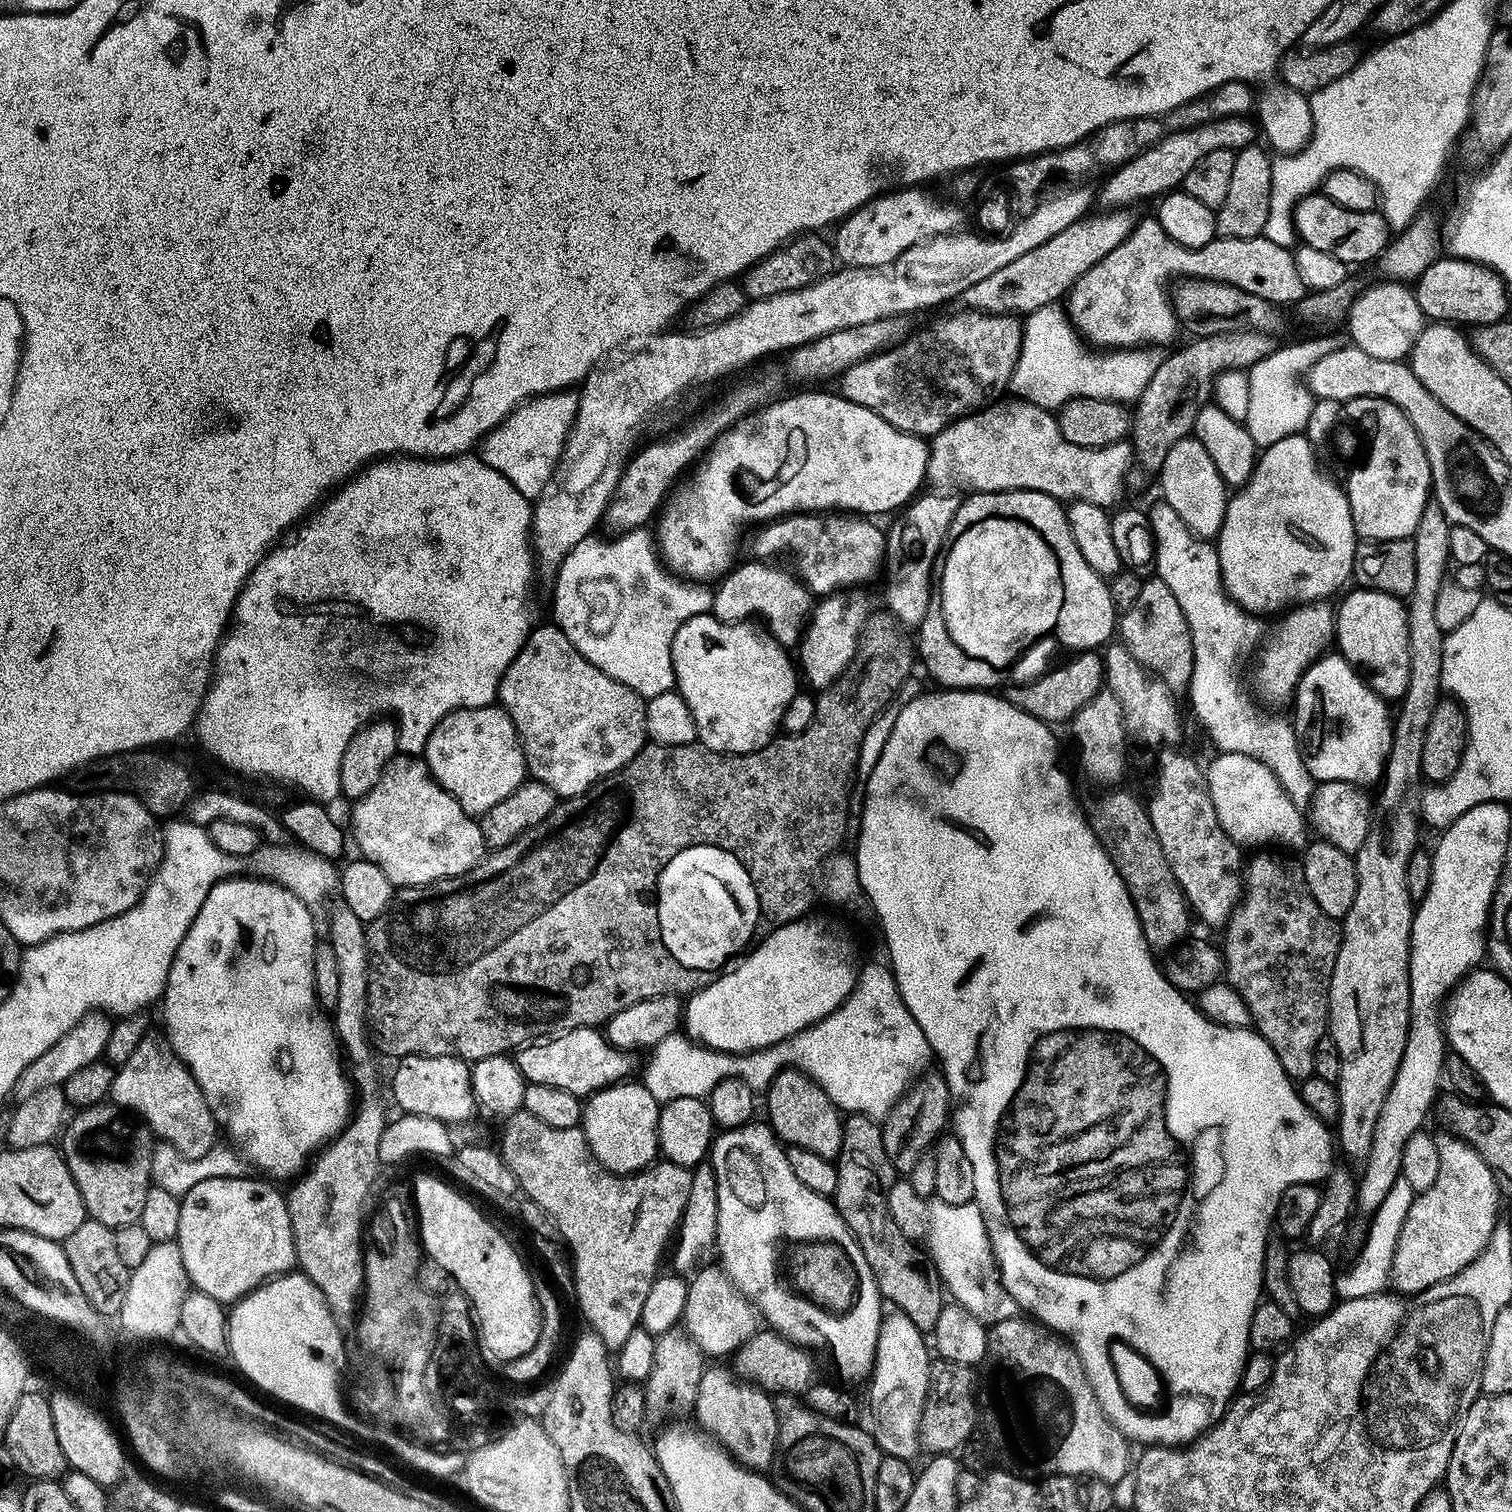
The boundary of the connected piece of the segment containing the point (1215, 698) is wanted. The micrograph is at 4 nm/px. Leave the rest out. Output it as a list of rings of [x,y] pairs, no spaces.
[[[1231,602],[1224,604],[1190,604],[1182,603],[1182,614],[1186,614],[1186,622],[1190,626],[1190,638],[1194,646],[1194,670],[1186,689],[1186,695],[1192,699],[1192,706],[1200,715],[1200,722],[1208,731],[1208,736],[1217,744],[1219,751],[1237,752],[1250,755],[1264,763],[1275,774],[1294,806],[1304,810],[1312,803],[1318,781],[1311,776],[1303,756],[1300,753],[1297,734],[1293,725],[1280,716],[1271,716],[1271,711],[1261,710],[1257,701],[1250,695],[1249,689],[1240,685],[1240,672],[1236,667],[1244,655],[1251,653],[1262,639],[1262,627],[1255,615]]]

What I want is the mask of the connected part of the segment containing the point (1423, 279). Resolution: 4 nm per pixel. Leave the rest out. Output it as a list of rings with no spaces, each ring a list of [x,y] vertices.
[[[1438,258],[1414,282],[1414,291],[1418,306],[1424,311],[1425,317],[1432,322],[1451,322],[1456,326],[1479,326],[1481,324],[1499,324],[1509,315],[1508,300],[1510,293],[1506,290],[1504,280],[1492,268],[1484,264],[1476,264],[1472,260],[1455,258]]]

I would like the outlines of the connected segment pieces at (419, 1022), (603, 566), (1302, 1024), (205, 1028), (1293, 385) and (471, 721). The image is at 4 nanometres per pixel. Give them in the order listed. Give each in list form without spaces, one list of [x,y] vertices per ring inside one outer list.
[[[872,610],[872,611],[869,611],[869,614],[868,614],[868,620],[867,620],[867,621],[866,621],[866,622],[865,622],[865,623],[864,623],[864,625],[863,625],[863,626],[862,626],[862,630],[861,630],[861,631],[860,631],[860,641],[859,641],[859,642],[857,642],[857,644],[856,644],[856,653],[855,653],[855,654],[854,654],[854,658],[853,658],[853,659],[852,659],[852,661],[851,661],[851,662],[850,662],[850,663],[848,663],[848,665],[847,665],[847,666],[846,666],[846,668],[845,668],[845,670],[844,670],[844,672],[843,672],[843,673],[841,673],[841,675],[840,675],[840,676],[839,676],[839,677],[837,677],[837,679],[836,679],[836,680],[835,680],[835,681],[834,681],[834,683],[832,683],[832,685],[830,685],[830,686],[829,686],[829,687],[828,687],[828,688],[826,688],[826,689],[823,689],[823,691],[821,691],[821,692],[820,692],[820,693],[819,693],[819,695],[817,695],[817,696],[816,696],[816,709],[815,709],[815,710],[814,710],[814,722],[810,722],[810,726],[809,726],[809,727],[808,727],[808,728],[807,728],[807,729],[806,729],[806,730],[802,730],[802,731],[801,731],[801,732],[798,732],[798,733],[795,733],[795,734],[780,734],[780,735],[777,735],[777,736],[776,736],[776,737],[775,737],[775,738],[773,738],[773,739],[771,739],[771,740],[769,740],[769,741],[768,741],[768,743],[767,743],[767,744],[765,744],[765,745],[764,745],[764,747],[763,747],[763,748],[758,748],[758,749],[756,749],[756,751],[755,751],[755,752],[737,752],[737,753],[735,753],[735,752],[715,752],[715,751],[714,751],[714,750],[710,750],[710,749],[709,749],[709,748],[705,748],[705,747],[704,747],[704,745],[703,745],[703,744],[701,744],[701,743],[699,743],[699,742],[693,742],[693,743],[690,743],[690,744],[683,744],[683,745],[682,745],[682,746],[666,746],[666,745],[665,745],[665,744],[653,744],[653,743],[651,743],[651,742],[648,742],[648,743],[645,743],[645,745],[644,745],[644,747],[643,747],[643,748],[641,748],[641,749],[640,749],[640,752],[639,752],[639,754],[637,754],[637,755],[636,755],[636,757],[634,757],[634,759],[632,759],[632,760],[631,760],[631,761],[630,761],[630,762],[626,762],[626,766],[622,766],[622,767],[621,767],[621,768],[620,768],[620,769],[618,769],[618,771],[617,771],[617,772],[613,772],[613,773],[612,773],[612,775],[610,775],[610,776],[604,776],[604,777],[602,777],[602,778],[601,778],[601,780],[599,780],[599,782],[597,782],[597,784],[591,784],[591,786],[590,786],[590,787],[589,787],[589,788],[588,788],[588,789],[587,789],[587,790],[586,790],[586,791],[584,791],[584,792],[583,792],[583,793],[582,793],[582,794],[578,794],[578,795],[577,795],[577,796],[570,796],[570,797],[567,797],[567,799],[565,799],[565,800],[564,800],[564,801],[563,801],[563,802],[560,802],[560,803],[557,803],[557,806],[556,806],[556,808],[555,808],[555,810],[553,810],[553,811],[552,811],[552,813],[550,813],[550,815],[549,815],[549,816],[547,816],[547,818],[545,818],[545,820],[543,820],[543,821],[542,821],[542,822],[538,822],[538,826],[534,826],[534,827],[533,827],[533,828],[531,828],[531,829],[530,829],[530,830],[526,830],[526,831],[525,831],[525,832],[523,832],[523,833],[522,833],[522,835],[520,835],[520,837],[519,837],[519,838],[518,838],[518,839],[517,839],[517,840],[515,840],[515,841],[514,841],[514,842],[510,842],[510,846],[506,846],[506,847],[505,847],[505,848],[498,848],[498,849],[495,849],[495,852],[494,852],[494,856],[497,856],[497,858],[498,858],[498,859],[500,859],[500,860],[512,860],[512,861],[510,861],[510,862],[509,862],[509,864],[508,864],[508,868],[507,868],[507,866],[506,866],[506,865],[504,865],[504,864],[496,864],[496,865],[494,865],[494,866],[493,866],[493,868],[492,868],[492,872],[493,872],[493,876],[488,876],[488,877],[486,877],[486,878],[485,878],[485,880],[484,880],[484,867],[485,867],[485,865],[484,865],[484,864],[483,864],[483,863],[479,863],[479,864],[476,864],[476,865],[475,865],[475,866],[474,866],[474,867],[472,867],[472,868],[471,868],[471,870],[470,870],[470,871],[468,871],[468,872],[464,872],[464,873],[462,873],[462,874],[461,874],[461,876],[449,876],[449,877],[448,877],[448,879],[447,879],[447,880],[437,880],[437,881],[436,881],[436,883],[435,883],[435,884],[420,884],[420,885],[418,885],[418,887],[417,887],[417,888],[401,888],[401,889],[399,889],[399,891],[397,891],[397,892],[396,892],[396,893],[395,893],[395,895],[393,895],[393,897],[392,897],[392,901],[391,901],[391,902],[390,902],[390,906],[389,906],[389,907],[388,907],[388,909],[386,909],[386,911],[385,911],[385,912],[383,912],[383,913],[382,913],[382,914],[378,914],[378,918],[374,918],[374,919],[373,919],[373,920],[369,920],[369,921],[367,921],[367,924],[366,924],[366,942],[367,942],[367,943],[368,943],[368,1032],[369,1032],[369,1033],[370,1033],[370,1040],[371,1040],[371,1043],[372,1043],[372,1044],[373,1044],[373,1045],[375,1045],[375,1047],[376,1047],[376,1048],[377,1048],[377,1049],[379,1049],[379,1051],[380,1051],[380,1048],[381,1048],[381,1050],[382,1050],[382,1051],[384,1051],[384,1052],[385,1052],[385,1054],[386,1054],[386,1055],[388,1055],[388,1056],[392,1056],[392,1055],[396,1055],[396,1058],[403,1058],[403,1057],[405,1057],[405,1056],[457,1056],[457,1057],[458,1057],[458,1059],[460,1059],[460,1060],[462,1060],[462,1061],[465,1061],[465,1062],[475,1062],[475,1061],[478,1061],[478,1060],[481,1060],[481,1059],[482,1059],[482,1058],[490,1058],[490,1057],[491,1057],[491,1056],[502,1056],[502,1055],[505,1055],[505,1054],[508,1054],[508,1053],[511,1053],[511,1052],[512,1052],[512,1051],[513,1051],[513,1050],[516,1050],[516,1049],[519,1049],[519,1048],[520,1048],[520,1047],[521,1047],[521,1046],[523,1046],[523,1045],[525,1045],[525,1044],[527,1044],[527,1043],[529,1043],[529,1042],[536,1042],[536,1041],[539,1041],[539,1040],[540,1040],[540,1039],[541,1039],[541,1038],[544,1038],[544,1037],[547,1037],[547,1036],[548,1036],[548,1035],[549,1035],[549,1034],[559,1034],[559,1033],[562,1033],[562,1032],[568,1032],[568,1031],[569,1031],[569,1030],[570,1030],[570,1029],[571,1029],[571,1028],[595,1028],[595,1027],[597,1027],[597,1026],[604,1026],[604,1025],[607,1025],[607,1022],[608,1022],[608,1020],[609,1020],[609,1019],[610,1019],[610,1018],[614,1018],[614,1014],[618,1014],[618,1010],[626,1010],[626,1006],[634,1006],[634,1002],[646,1002],[646,998],[654,998],[654,997],[655,997],[655,996],[679,996],[679,997],[681,997],[681,998],[684,998],[684,997],[687,997],[687,996],[688,996],[688,995],[689,995],[689,994],[693,994],[693,993],[696,993],[696,992],[697,992],[697,991],[699,991],[699,990],[700,990],[700,989],[702,989],[702,988],[704,988],[704,987],[706,987],[706,986],[707,986],[707,985],[708,985],[708,984],[710,984],[710,983],[714,983],[714,982],[715,982],[715,980],[716,980],[716,979],[718,979],[718,978],[719,978],[719,977],[720,977],[720,976],[721,976],[721,975],[723,975],[723,974],[724,974],[724,973],[725,973],[725,972],[727,972],[727,971],[728,971],[728,970],[729,970],[729,969],[733,969],[733,968],[735,968],[735,967],[736,967],[736,965],[737,965],[737,964],[738,964],[738,963],[739,963],[739,962],[740,962],[740,961],[741,961],[741,960],[743,960],[743,959],[744,959],[744,958],[745,958],[745,957],[748,957],[748,955],[749,955],[749,954],[750,954],[750,953],[752,953],[752,952],[753,952],[753,950],[754,950],[754,949],[755,949],[755,947],[754,947],[754,945],[753,945],[753,944],[662,944],[662,916],[660,916],[660,906],[690,906],[690,920],[704,920],[704,914],[702,914],[702,918],[696,918],[696,916],[698,916],[698,914],[696,914],[696,912],[704,912],[704,904],[706,904],[706,902],[704,902],[704,898],[706,898],[706,894],[702,894],[702,892],[704,892],[704,888],[706,888],[706,878],[700,878],[700,876],[704,876],[704,872],[706,872],[706,852],[704,852],[704,850],[706,850],[706,848],[712,848],[712,850],[720,850],[720,852],[724,852],[724,854],[728,854],[728,856],[730,856],[730,858],[734,858],[734,860],[736,860],[736,864],[738,864],[738,866],[740,866],[740,868],[742,868],[742,870],[744,870],[744,874],[746,874],[746,878],[748,878],[748,882],[750,882],[750,888],[752,888],[752,894],[754,894],[754,900],[756,900],[756,916],[754,916],[754,924],[756,924],[756,934],[758,934],[758,943],[760,943],[760,944],[761,944],[761,943],[762,943],[762,942],[763,942],[763,941],[764,941],[764,940],[765,940],[765,939],[766,939],[766,938],[767,938],[767,936],[768,936],[768,935],[770,935],[770,933],[771,933],[771,932],[777,932],[777,931],[778,931],[778,930],[779,930],[779,928],[781,928],[781,926],[782,926],[782,925],[783,925],[783,924],[792,924],[792,923],[794,923],[794,921],[796,921],[796,920],[799,920],[799,919],[801,919],[801,917],[803,917],[803,916],[804,916],[804,915],[805,915],[805,913],[807,913],[807,912],[804,912],[804,911],[806,911],[806,910],[807,910],[807,908],[808,908],[808,907],[810,907],[810,906],[811,906],[811,904],[812,904],[812,895],[814,895],[814,894],[815,894],[815,892],[816,892],[816,895],[817,895],[817,892],[818,892],[818,881],[819,881],[819,880],[820,880],[820,879],[821,879],[821,876],[822,876],[822,869],[823,869],[823,868],[824,868],[824,867],[825,867],[825,864],[826,864],[826,861],[827,861],[827,860],[828,860],[828,859],[829,859],[829,857],[831,857],[831,856],[832,856],[832,855],[833,855],[833,853],[835,853],[835,852],[836,852],[836,851],[837,851],[837,849],[839,849],[839,848],[836,848],[836,847],[838,847],[838,846],[839,846],[839,844],[840,844],[840,843],[842,843],[842,842],[843,842],[843,840],[844,840],[844,835],[846,835],[846,834],[847,834],[847,832],[848,832],[848,820],[849,820],[849,821],[850,821],[850,801],[851,801],[851,799],[852,799],[852,790],[853,790],[853,787],[854,787],[854,785],[855,785],[855,784],[856,784],[856,783],[857,783],[857,780],[858,780],[858,777],[857,777],[857,774],[856,774],[856,767],[857,767],[857,766],[858,766],[858,762],[859,762],[859,761],[860,761],[860,747],[861,747],[861,746],[862,746],[862,738],[863,738],[863,737],[864,737],[864,735],[865,735],[865,734],[866,734],[866,730],[867,730],[867,729],[868,729],[868,728],[869,728],[869,726],[870,726],[870,725],[872,725],[872,723],[873,723],[873,722],[875,722],[875,720],[876,720],[876,719],[877,719],[877,718],[878,718],[878,714],[879,714],[879,713],[880,713],[880,711],[882,711],[882,710],[883,710],[883,708],[885,708],[885,707],[886,707],[886,705],[887,705],[887,704],[888,704],[888,703],[890,703],[890,702],[891,702],[891,701],[892,701],[892,700],[893,700],[893,698],[895,698],[895,696],[896,696],[896,691],[897,691],[897,690],[898,690],[898,689],[900,689],[900,688],[901,688],[901,686],[902,686],[902,685],[903,685],[903,684],[904,684],[904,683],[905,683],[905,682],[906,682],[906,681],[907,681],[907,680],[908,680],[908,679],[910,679],[910,677],[911,677],[911,676],[912,676],[912,675],[913,675],[913,672],[912,672],[912,656],[913,656],[913,660],[914,660],[914,640],[913,640],[913,637],[912,637],[912,640],[911,640],[911,638],[910,638],[910,637],[908,637],[908,636],[911,636],[911,635],[909,635],[909,633],[908,633],[908,632],[907,632],[907,631],[905,631],[905,629],[903,629],[903,628],[901,628],[901,626],[900,626],[900,623],[899,623],[899,622],[898,622],[898,621],[896,621],[896,620],[895,620],[895,618],[893,618],[893,617],[892,617],[892,616],[891,616],[891,614],[890,614],[890,613],[889,613],[889,612],[887,612],[887,610],[879,610],[879,611],[880,611],[880,612],[876,612],[876,610]]]
[[[644,528],[613,535],[613,540],[599,540],[596,534],[578,542],[556,572],[552,588],[552,616],[557,628],[574,642],[574,650],[582,654],[602,674],[610,674],[622,686],[630,686],[639,696],[657,696],[673,691],[676,675],[672,669],[672,643],[678,626],[692,616],[702,616],[712,611],[711,587],[700,582],[685,582],[669,574],[662,567],[654,551],[654,540]]]
[[[1260,850],[1257,856],[1247,857],[1242,868],[1242,895],[1223,929],[1223,975],[1226,983],[1242,994],[1242,1002],[1250,1009],[1251,1027],[1261,1038],[1270,1042],[1270,1050],[1278,1054],[1282,1070],[1293,1082],[1314,1075],[1314,1050],[1328,1032],[1328,991],[1334,962],[1338,958],[1341,921],[1330,918],[1314,902],[1314,894],[1306,886],[1304,871],[1295,855],[1283,856],[1283,851]]]
[[[259,878],[221,880],[219,884],[214,885],[212,893],[206,898],[206,902],[195,916],[190,930],[187,931],[182,940],[182,946],[178,946],[178,950],[174,954],[174,962],[170,966],[168,985],[164,987],[162,997],[165,1028],[163,1031],[166,1033],[168,1044],[198,1082],[206,1106],[210,1106],[212,1117],[216,1119],[223,1135],[225,1132],[229,1136],[227,1139],[255,1167],[257,1164],[262,1171],[269,1172],[269,1174],[264,1174],[276,1182],[288,1179],[291,1181],[305,1171],[310,1158],[315,1157],[319,1149],[323,1148],[328,1141],[333,1140],[348,1125],[348,1121],[354,1112],[354,1107],[352,1108],[353,1085],[350,1083],[350,1076],[346,1071],[345,1061],[342,1059],[340,1041],[329,1013],[328,1016],[324,1013],[327,1011],[316,996],[314,950],[318,943],[318,937],[316,937],[315,927],[317,928],[316,921],[308,907],[298,898],[294,898],[294,894],[290,894],[290,890],[273,884],[271,880]]]
[[[1341,336],[1335,339],[1314,338],[1286,347],[1283,345],[1247,371],[1249,400],[1244,425],[1257,449],[1266,449],[1282,438],[1295,436],[1307,429],[1314,397],[1304,383],[1303,374],[1328,352],[1345,347],[1345,337]]]
[[[487,704],[481,708],[456,708],[430,734],[426,742],[422,759],[432,771],[432,777],[449,792],[462,806],[467,816],[479,818],[490,806],[498,806],[502,798],[506,798],[516,787],[526,779],[526,765],[524,751],[520,745],[520,736],[516,732],[510,714],[496,704]]]

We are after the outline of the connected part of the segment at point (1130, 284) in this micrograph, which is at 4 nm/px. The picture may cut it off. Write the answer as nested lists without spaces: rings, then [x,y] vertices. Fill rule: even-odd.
[[[1154,218],[1137,219],[1135,228],[1114,250],[1088,272],[1082,273],[1067,293],[1066,311],[1071,319],[1072,327],[1080,333],[1089,345],[1100,350],[1123,350],[1141,346],[1160,346],[1168,344],[1176,336],[1178,321],[1176,311],[1172,309],[1170,288],[1167,280],[1177,278],[1195,278],[1198,280],[1221,280],[1223,284],[1233,284],[1250,294],[1258,294],[1258,298],[1269,300],[1271,304],[1285,306],[1295,305],[1304,299],[1306,289],[1296,269],[1296,257],[1289,249],[1270,242],[1264,235],[1254,238],[1230,238],[1221,236],[1201,248],[1187,248],[1174,242],[1162,230],[1162,226]]]

